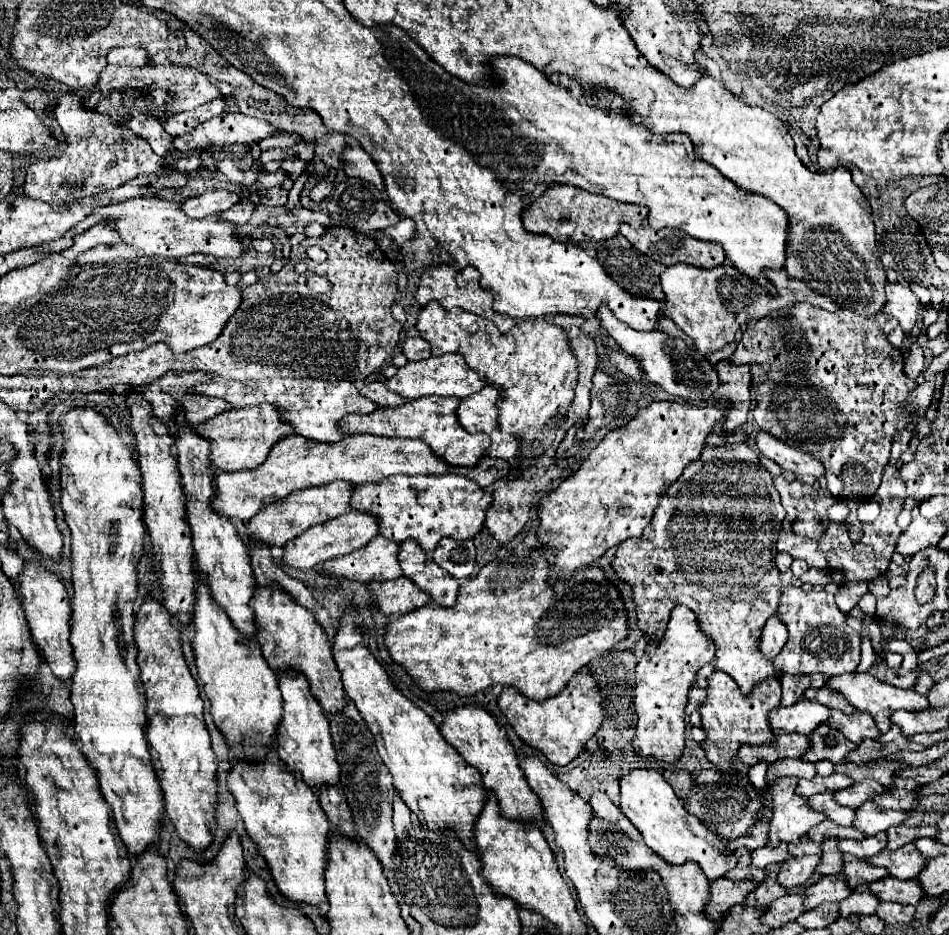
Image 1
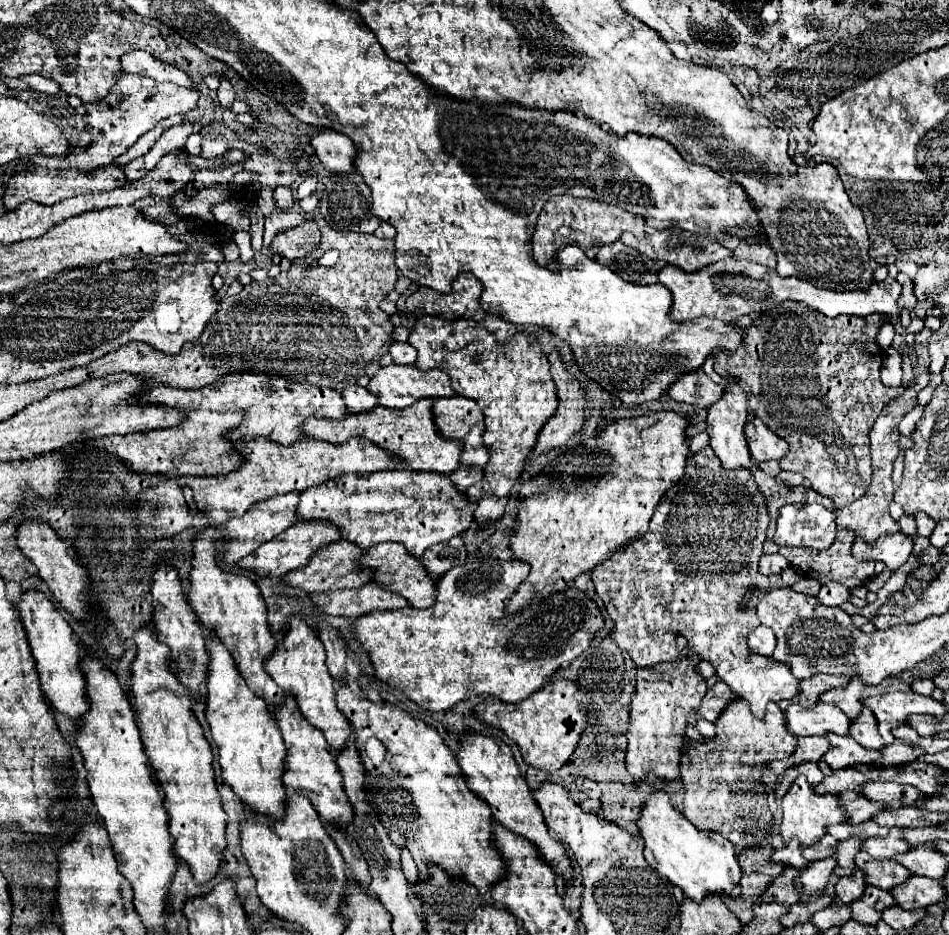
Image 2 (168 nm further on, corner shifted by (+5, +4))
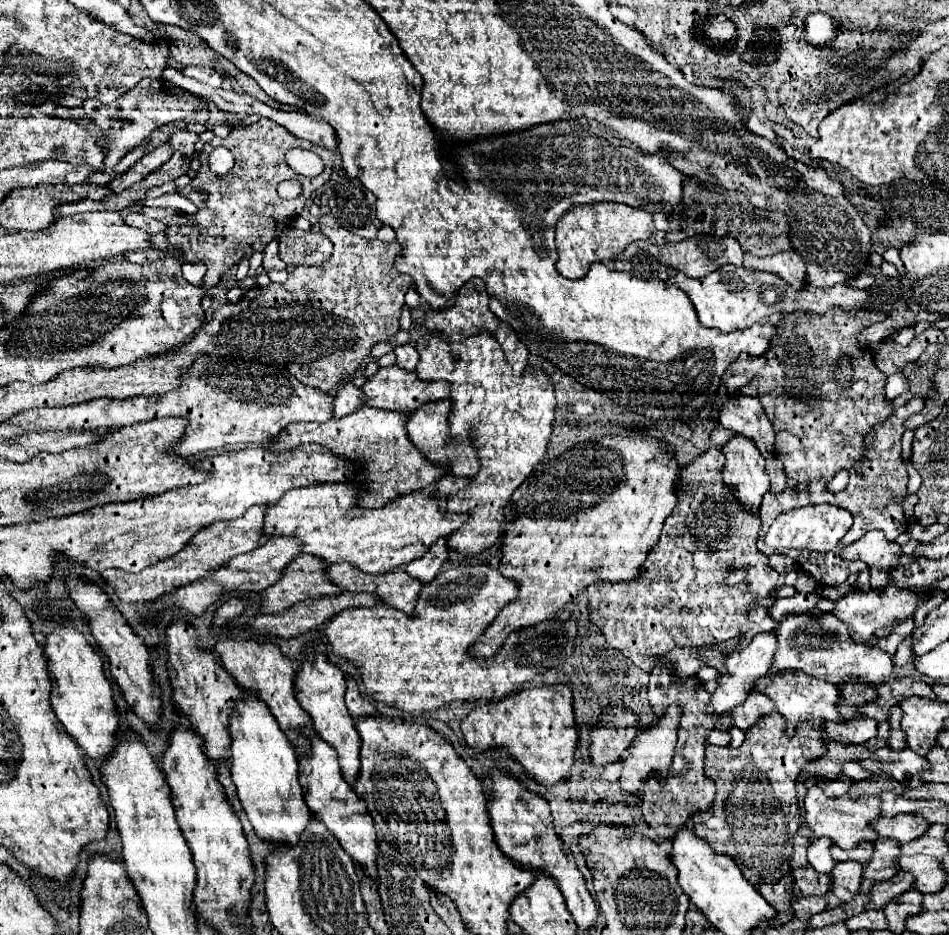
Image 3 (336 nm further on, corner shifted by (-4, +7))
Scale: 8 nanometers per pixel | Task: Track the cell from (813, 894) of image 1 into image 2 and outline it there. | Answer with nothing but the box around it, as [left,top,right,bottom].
[834,869,866,905]

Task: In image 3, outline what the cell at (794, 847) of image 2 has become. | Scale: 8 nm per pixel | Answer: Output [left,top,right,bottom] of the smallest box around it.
[809,838,837,874]

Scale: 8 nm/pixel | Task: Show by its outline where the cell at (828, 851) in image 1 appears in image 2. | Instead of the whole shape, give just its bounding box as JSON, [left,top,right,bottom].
[834,837,862,877]

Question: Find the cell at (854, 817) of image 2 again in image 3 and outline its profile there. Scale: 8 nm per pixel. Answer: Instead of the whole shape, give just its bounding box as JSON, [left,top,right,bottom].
[883,792,923,816]

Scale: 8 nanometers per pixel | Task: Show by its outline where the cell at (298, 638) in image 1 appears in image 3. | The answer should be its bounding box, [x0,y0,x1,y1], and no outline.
[295,652,361,786]

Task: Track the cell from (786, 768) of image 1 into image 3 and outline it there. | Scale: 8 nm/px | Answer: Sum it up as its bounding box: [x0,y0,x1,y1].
[823,778,851,798]

